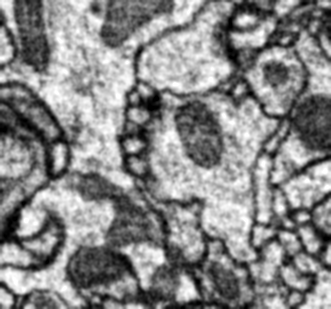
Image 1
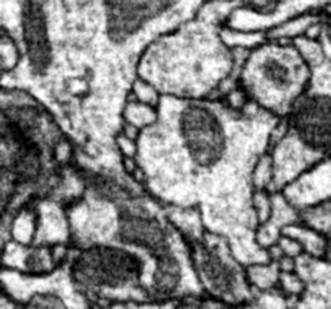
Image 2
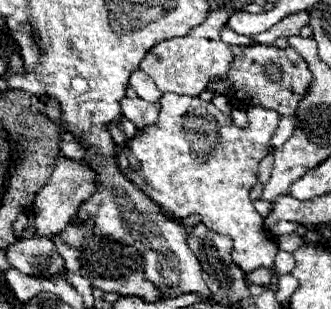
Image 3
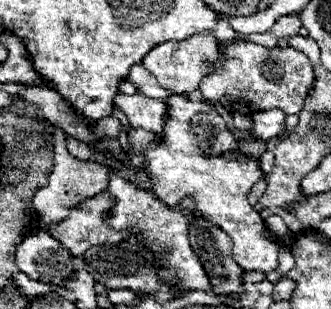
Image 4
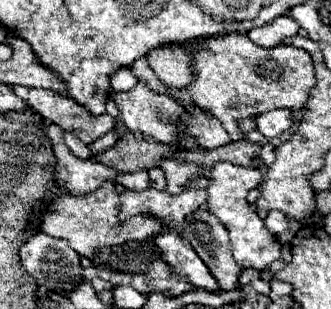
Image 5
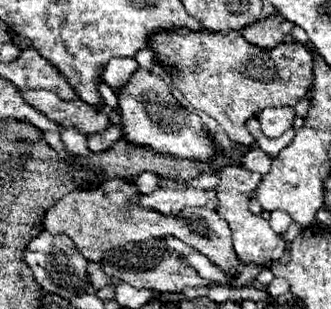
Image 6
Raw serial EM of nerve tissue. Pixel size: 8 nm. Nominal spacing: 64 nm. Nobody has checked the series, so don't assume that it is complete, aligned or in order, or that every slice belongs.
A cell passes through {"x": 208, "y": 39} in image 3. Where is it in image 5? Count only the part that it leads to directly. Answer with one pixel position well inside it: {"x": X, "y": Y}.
{"x": 173, "y": 64}

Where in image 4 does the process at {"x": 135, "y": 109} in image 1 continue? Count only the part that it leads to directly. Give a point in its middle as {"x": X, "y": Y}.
{"x": 148, "y": 114}

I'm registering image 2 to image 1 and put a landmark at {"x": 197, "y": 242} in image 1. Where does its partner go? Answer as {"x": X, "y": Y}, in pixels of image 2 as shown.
{"x": 197, "y": 240}

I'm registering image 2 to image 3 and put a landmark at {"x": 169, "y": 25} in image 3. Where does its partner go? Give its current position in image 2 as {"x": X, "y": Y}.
{"x": 167, "y": 21}

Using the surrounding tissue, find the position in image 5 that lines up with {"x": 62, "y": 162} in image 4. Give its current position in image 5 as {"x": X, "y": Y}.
{"x": 62, "y": 162}

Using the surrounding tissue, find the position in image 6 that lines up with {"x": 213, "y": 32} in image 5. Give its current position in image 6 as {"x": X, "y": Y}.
{"x": 212, "y": 35}

